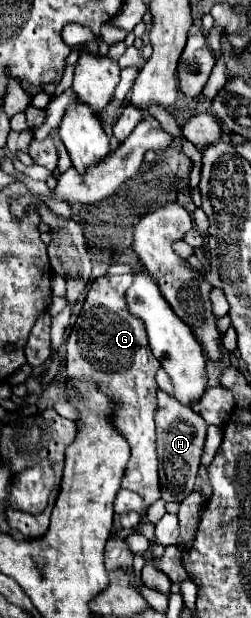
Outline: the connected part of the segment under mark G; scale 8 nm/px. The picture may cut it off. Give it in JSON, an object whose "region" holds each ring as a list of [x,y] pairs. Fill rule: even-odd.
{"region":[[[123,274],[123,276],[99,276],[91,282],[91,286],[87,288],[85,294],[85,302],[81,308],[81,314],[77,316],[71,334],[67,338],[67,376],[79,376],[79,378],[95,378],[95,382],[99,382],[99,386],[103,386],[103,390],[107,390],[107,394],[115,400],[117,404],[117,412],[113,416],[113,424],[115,428],[127,438],[129,446],[131,446],[131,458],[127,462],[125,468],[125,476],[121,480],[121,488],[133,490],[137,492],[143,500],[145,506],[149,508],[155,500],[161,498],[161,490],[159,490],[159,476],[157,476],[157,468],[159,468],[159,460],[155,454],[155,410],[157,410],[157,382],[155,382],[155,372],[159,370],[159,360],[151,354],[149,342],[147,342],[147,332],[145,326],[139,318],[135,318],[133,314],[129,314],[127,310],[127,300],[125,300],[125,292],[131,286],[133,276],[131,274]]]}

